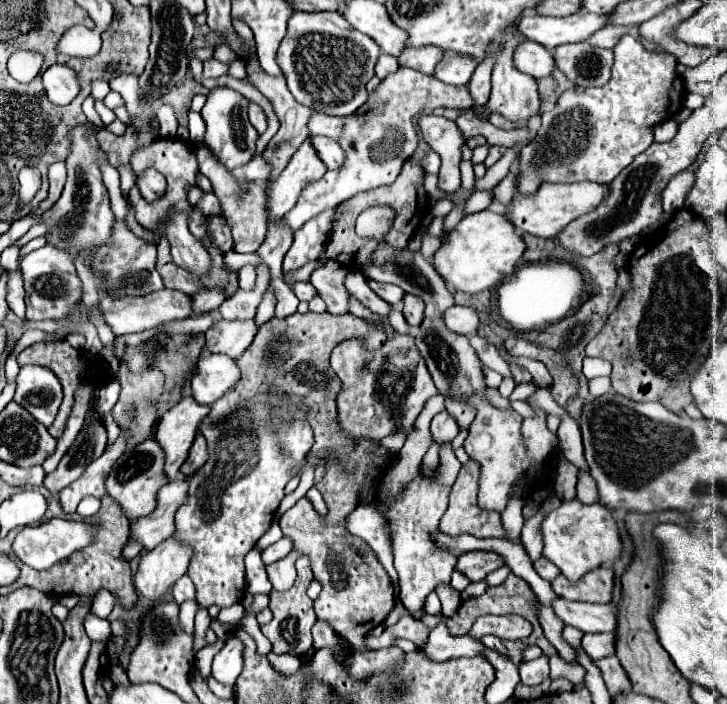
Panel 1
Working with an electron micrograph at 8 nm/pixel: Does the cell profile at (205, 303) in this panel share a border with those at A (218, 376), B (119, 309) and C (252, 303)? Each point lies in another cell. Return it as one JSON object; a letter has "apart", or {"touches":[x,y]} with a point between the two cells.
{"A":"apart","B":{"touches":[192,304]},"C":{"touches":[221,303]}}

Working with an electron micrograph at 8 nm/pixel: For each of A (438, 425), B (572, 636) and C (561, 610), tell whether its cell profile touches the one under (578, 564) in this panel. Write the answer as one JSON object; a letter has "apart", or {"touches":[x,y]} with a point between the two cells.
{"A":"apart","B":"apart","C":"apart"}

